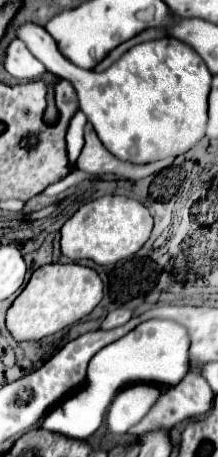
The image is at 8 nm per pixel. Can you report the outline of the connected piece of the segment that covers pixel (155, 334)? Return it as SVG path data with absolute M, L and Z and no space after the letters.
M151 319L137 325L125 337L103 347L89 363L87 385L77 395L65 399L55 409L51 409L41 427L69 439L87 441L105 419L105 413L115 397L115 393L131 383L157 383L157 385L177 385L189 371L189 335L185 327L167 319Z

